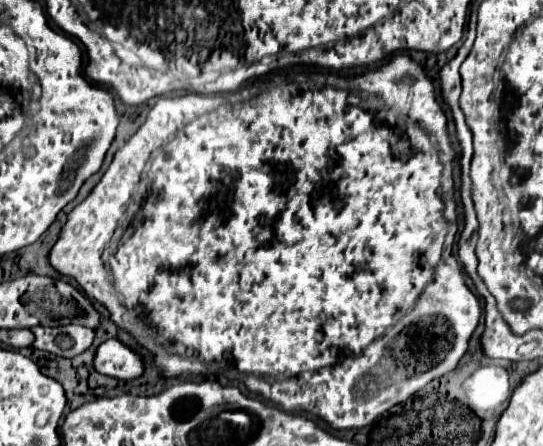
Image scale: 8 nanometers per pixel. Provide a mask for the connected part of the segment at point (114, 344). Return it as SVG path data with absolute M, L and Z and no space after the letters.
M106 340L96 348L94 368L100 374L122 378L122 380L136 378L144 370L140 356L134 354L124 344L120 344L118 340Z

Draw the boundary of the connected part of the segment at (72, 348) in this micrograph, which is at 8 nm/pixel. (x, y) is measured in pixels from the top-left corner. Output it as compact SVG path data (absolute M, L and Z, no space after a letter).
M66 324L66 326L56 326L56 328L34 326L32 332L36 336L36 340L32 342L32 348L46 350L64 358L78 356L94 340L94 330L84 328L82 324Z

